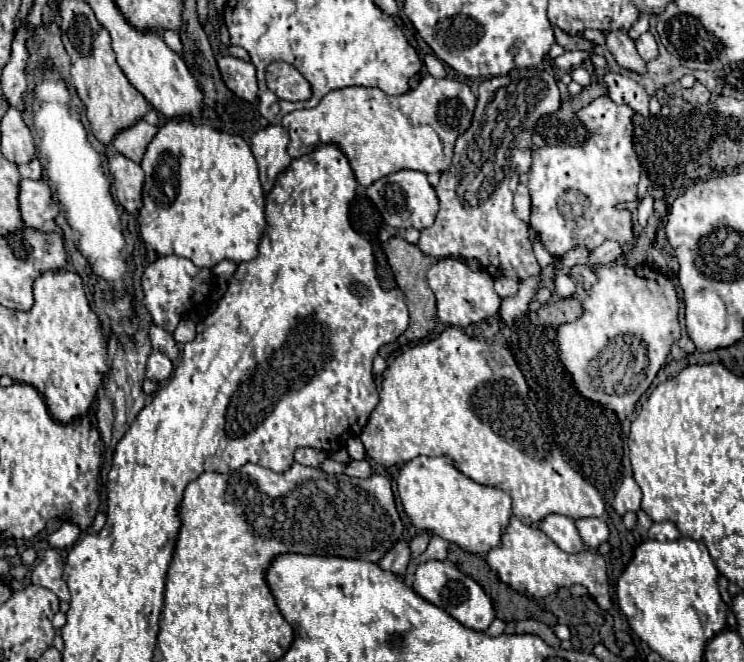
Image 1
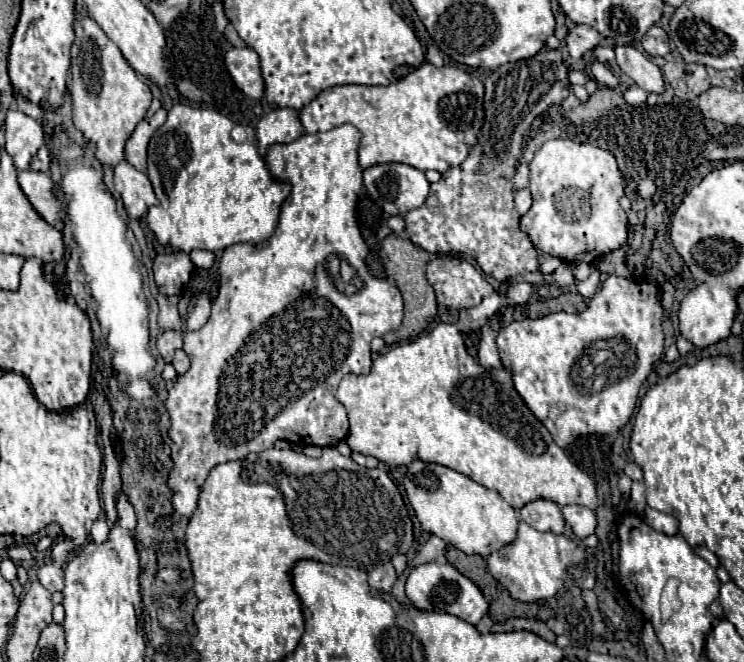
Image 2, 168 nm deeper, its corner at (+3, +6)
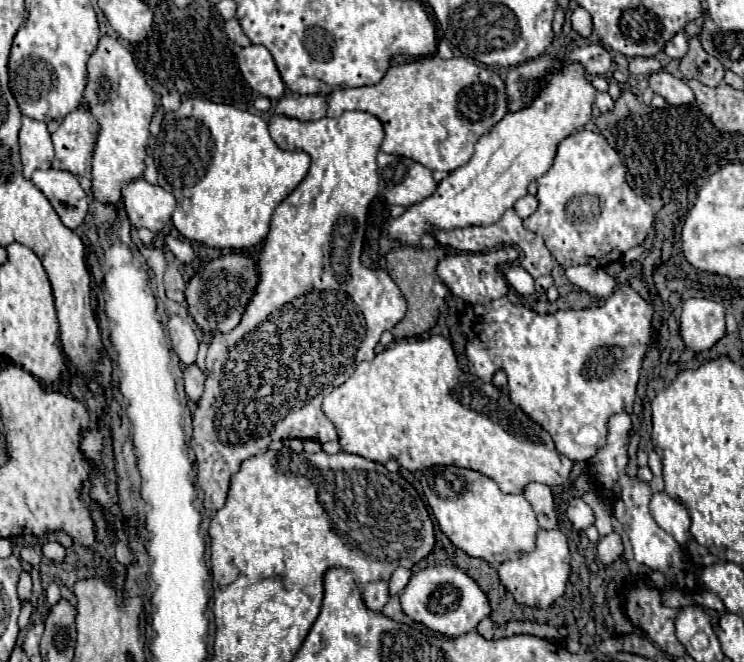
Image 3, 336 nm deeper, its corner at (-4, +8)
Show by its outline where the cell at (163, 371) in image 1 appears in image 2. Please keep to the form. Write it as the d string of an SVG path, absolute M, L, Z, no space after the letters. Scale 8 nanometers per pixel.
M167 329L167 331L163 331L163 335L157 339L157 351L161 353L161 357L163 357L165 363L171 363L175 351L181 349L181 347L183 347L183 335L181 335L181 331Z

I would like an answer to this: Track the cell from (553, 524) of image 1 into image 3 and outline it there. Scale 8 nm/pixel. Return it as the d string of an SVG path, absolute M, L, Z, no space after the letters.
M532 483L532 485L528 485L528 489L524 489L524 497L532 505L540 529L558 527L558 519L556 519L556 511L554 511L554 497L552 497L552 491L548 485Z

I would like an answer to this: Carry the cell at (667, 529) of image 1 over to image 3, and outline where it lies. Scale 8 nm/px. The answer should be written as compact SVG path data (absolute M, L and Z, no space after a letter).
M654 493L650 501L650 513L654 521L670 533L682 547L690 539L690 515L686 507L674 499L670 499L666 493Z

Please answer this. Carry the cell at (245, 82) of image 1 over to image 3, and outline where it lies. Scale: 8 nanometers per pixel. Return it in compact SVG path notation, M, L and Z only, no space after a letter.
M262 45L244 47L238 55L238 67L246 79L246 83L268 99L280 99L286 91L284 81L274 65L270 51Z

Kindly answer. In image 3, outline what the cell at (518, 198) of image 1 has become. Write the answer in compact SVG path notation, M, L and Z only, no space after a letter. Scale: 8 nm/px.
M524 195L524 197L518 199L516 205L514 205L516 213L518 213L522 219L526 219L528 215L532 215L532 213L536 211L536 207L538 207L538 199L536 199L534 195Z

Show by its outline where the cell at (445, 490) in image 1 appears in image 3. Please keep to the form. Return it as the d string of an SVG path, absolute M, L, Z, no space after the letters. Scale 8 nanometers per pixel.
M444 465L426 469L420 483L442 533L470 557L480 557L496 565L534 549L536 531L540 527L532 507L522 495L502 493L498 483L478 471Z

